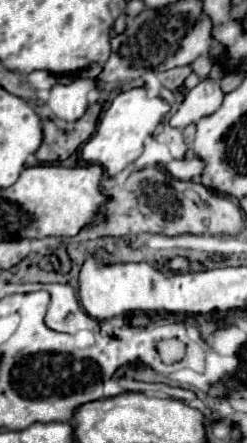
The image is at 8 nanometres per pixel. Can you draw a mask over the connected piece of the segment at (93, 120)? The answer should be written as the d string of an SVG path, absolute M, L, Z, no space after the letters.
M99 104L89 106L85 116L79 118L71 126L71 130L61 130L53 124L53 120L45 118L43 120L43 144L35 154L37 160L41 164L67 160L79 148L79 144L83 144L91 138L91 134L95 132L95 126L97 126L99 112L101 112Z

